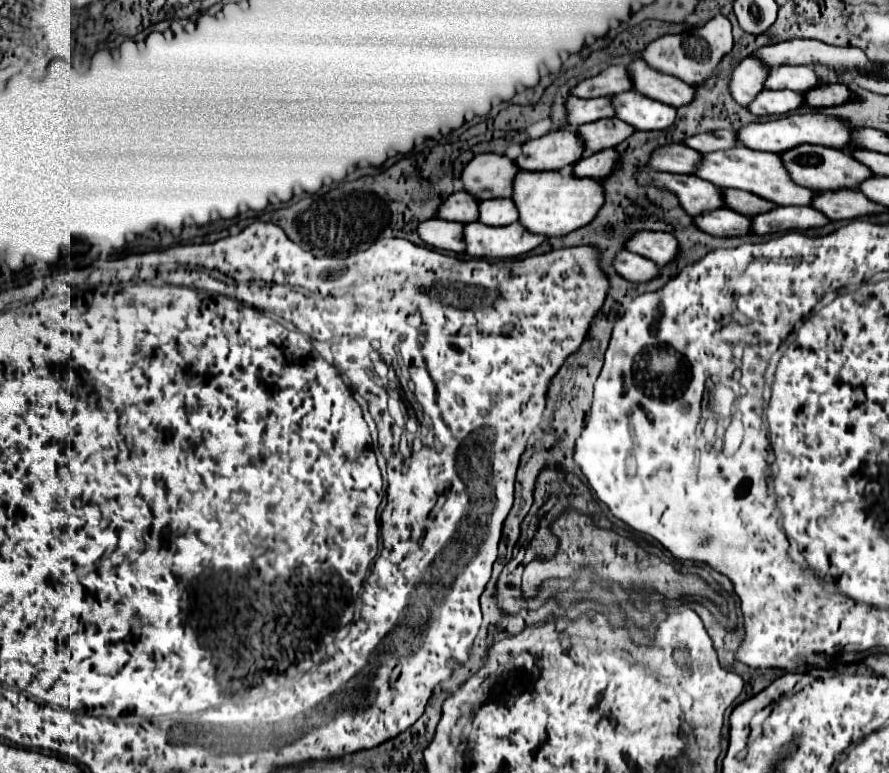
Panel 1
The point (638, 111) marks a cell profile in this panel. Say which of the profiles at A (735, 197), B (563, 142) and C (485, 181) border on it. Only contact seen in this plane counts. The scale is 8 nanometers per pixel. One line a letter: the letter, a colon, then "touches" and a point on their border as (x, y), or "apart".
A: apart
B: apart
C: apart

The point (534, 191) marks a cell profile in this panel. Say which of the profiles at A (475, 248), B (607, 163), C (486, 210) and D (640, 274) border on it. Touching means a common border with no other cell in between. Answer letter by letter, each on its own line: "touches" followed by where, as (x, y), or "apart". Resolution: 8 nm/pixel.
A: touches (531, 231)
B: touches (584, 176)
C: touches (516, 208)
D: apart

